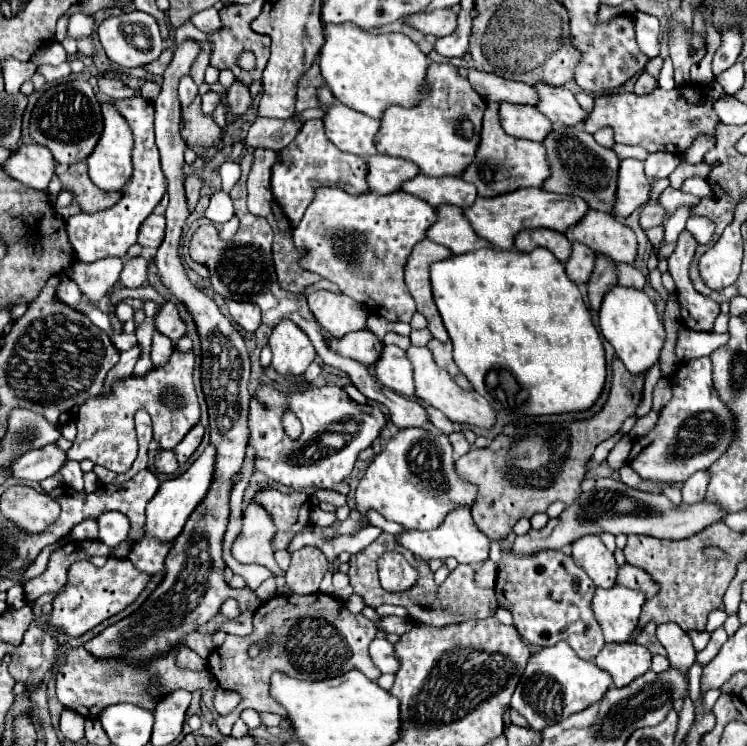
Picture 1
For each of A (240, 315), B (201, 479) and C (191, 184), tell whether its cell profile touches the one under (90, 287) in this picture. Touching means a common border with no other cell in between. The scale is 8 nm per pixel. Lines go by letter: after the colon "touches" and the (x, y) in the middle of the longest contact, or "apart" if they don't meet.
A: apart
B: apart
C: apart

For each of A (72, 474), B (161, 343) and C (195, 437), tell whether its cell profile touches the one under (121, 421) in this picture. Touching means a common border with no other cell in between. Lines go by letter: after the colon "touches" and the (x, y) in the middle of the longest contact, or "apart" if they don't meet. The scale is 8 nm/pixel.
A: touches (73, 459)
B: touches (167, 361)
C: touches (185, 435)

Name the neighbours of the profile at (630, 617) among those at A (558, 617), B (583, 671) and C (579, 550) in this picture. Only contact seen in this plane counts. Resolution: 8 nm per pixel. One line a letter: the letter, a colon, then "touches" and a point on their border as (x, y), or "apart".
A: touches (594, 615)
B: apart
C: touches (605, 587)

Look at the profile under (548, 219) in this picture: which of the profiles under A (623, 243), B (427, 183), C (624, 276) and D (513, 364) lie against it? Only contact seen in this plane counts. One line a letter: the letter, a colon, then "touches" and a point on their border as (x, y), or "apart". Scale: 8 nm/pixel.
A: touches (577, 221)
B: touches (472, 203)
C: apart
D: touches (500, 249)

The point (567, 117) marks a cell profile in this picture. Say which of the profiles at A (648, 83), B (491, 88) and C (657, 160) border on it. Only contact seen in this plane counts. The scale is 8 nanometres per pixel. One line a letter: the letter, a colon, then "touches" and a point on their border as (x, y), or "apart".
A: apart
B: touches (535, 94)
C: apart

